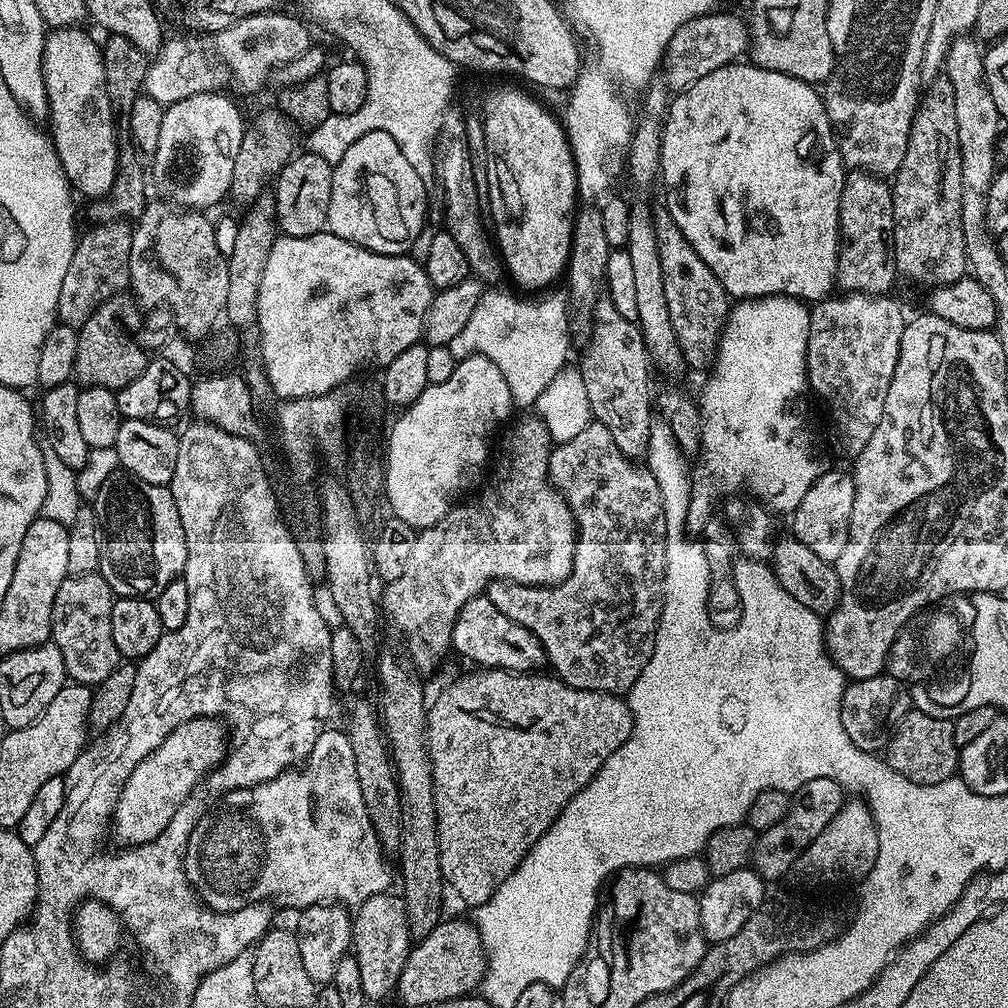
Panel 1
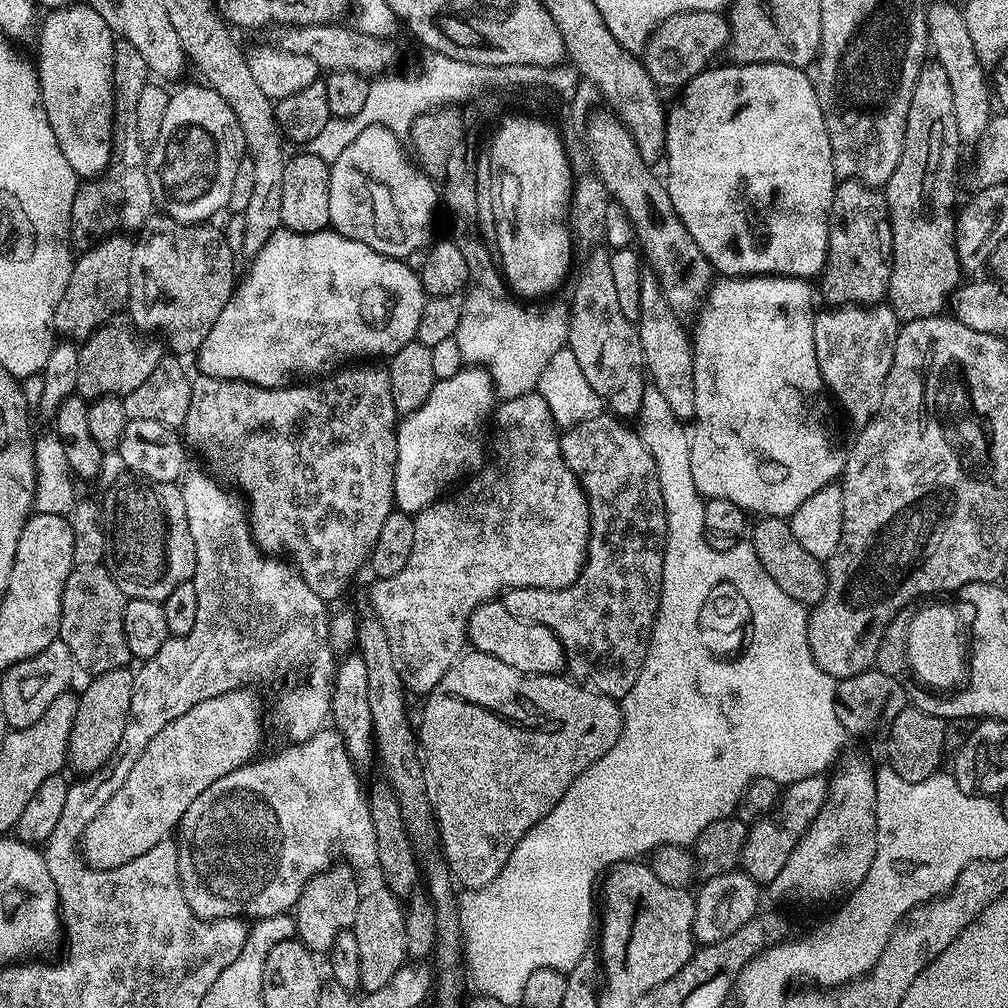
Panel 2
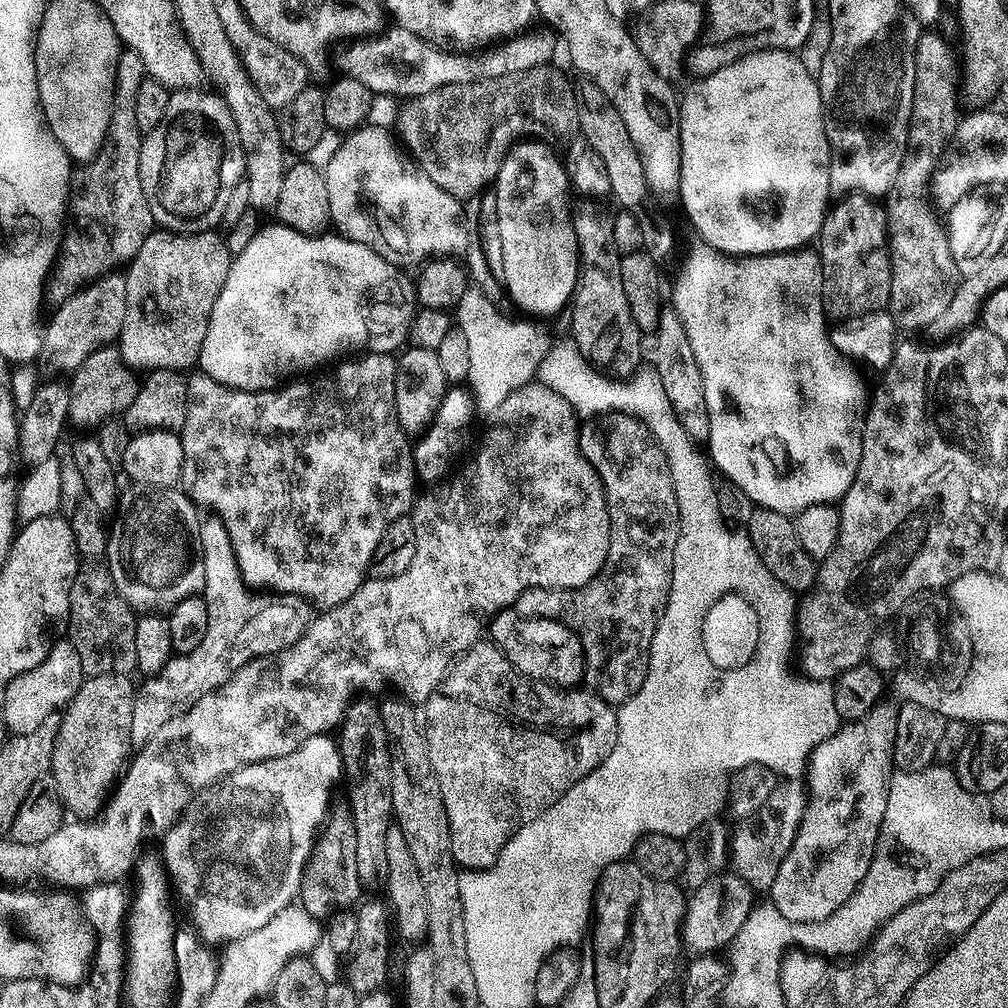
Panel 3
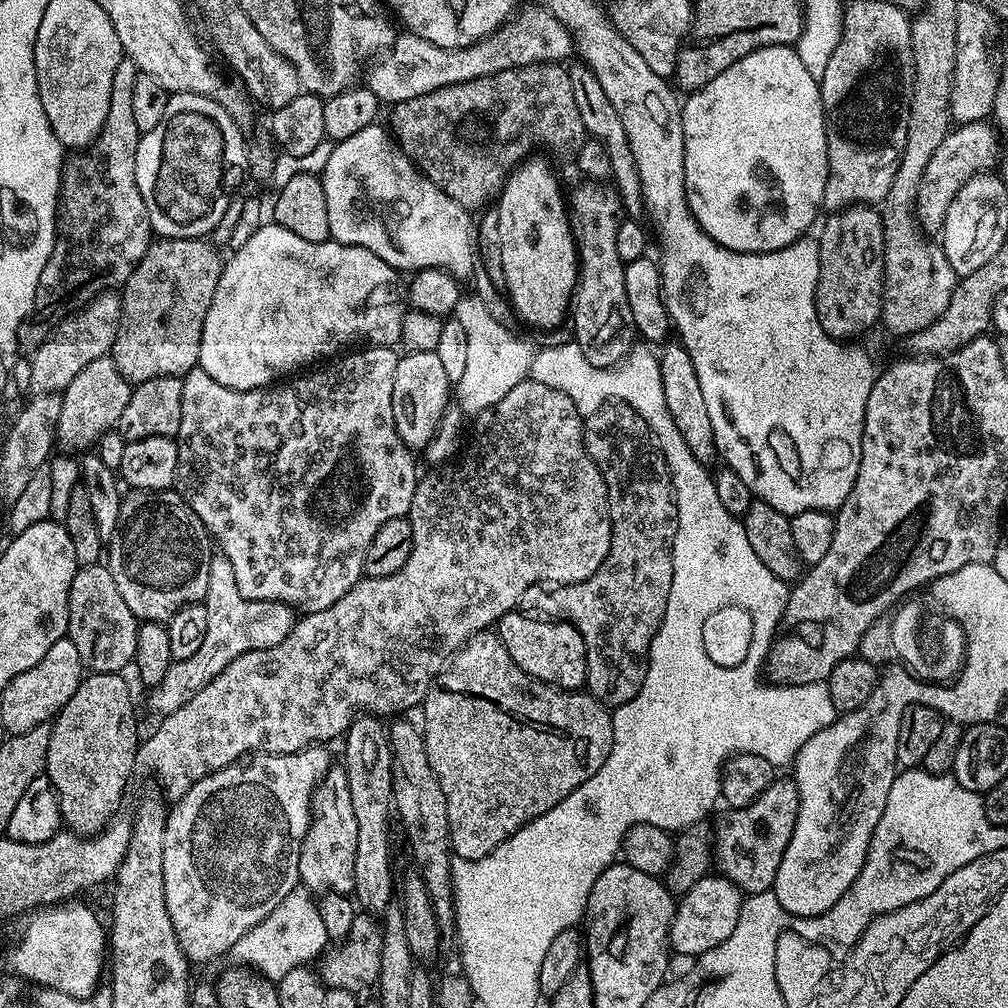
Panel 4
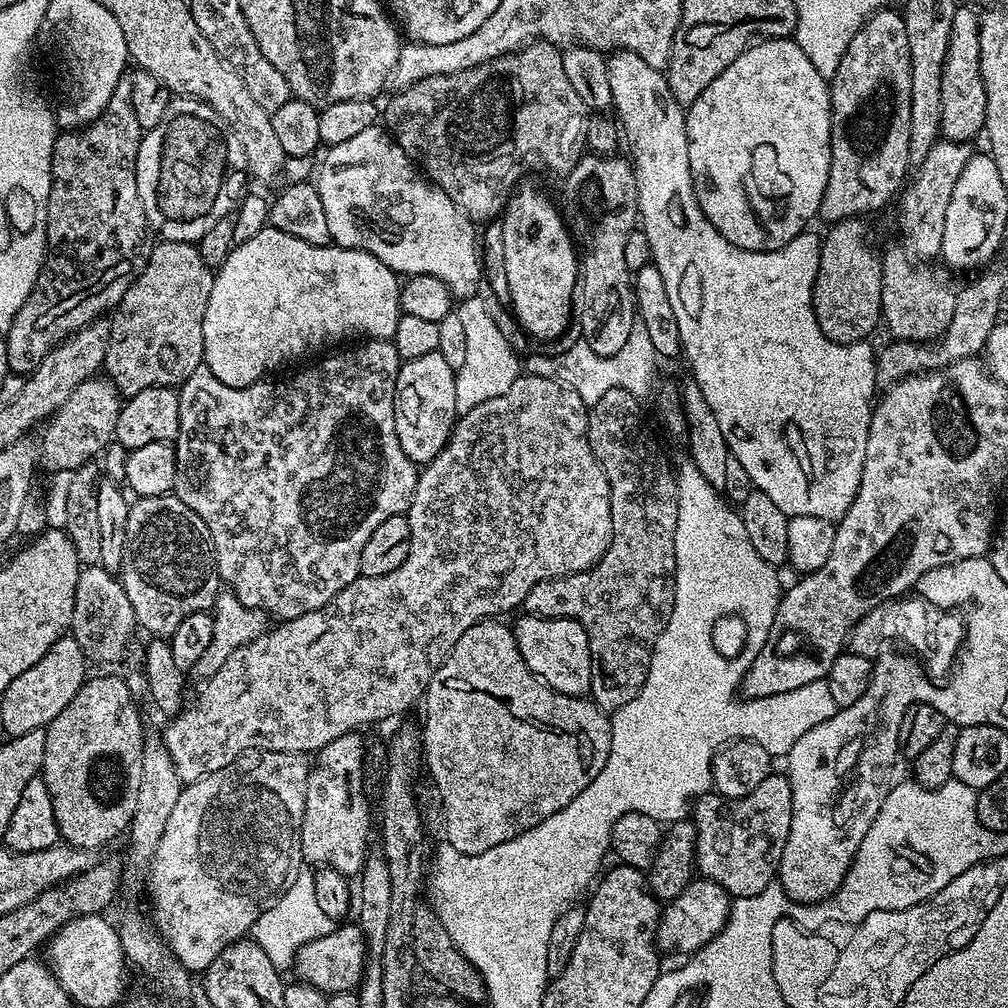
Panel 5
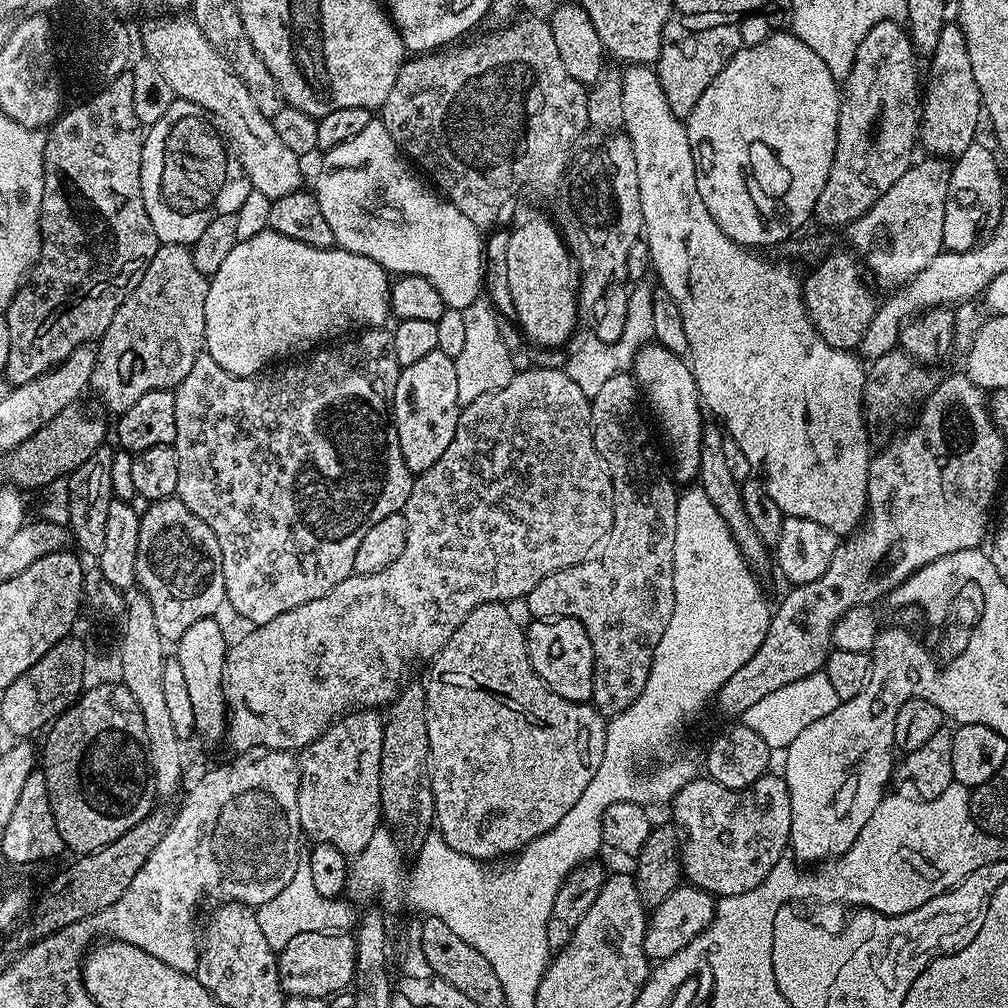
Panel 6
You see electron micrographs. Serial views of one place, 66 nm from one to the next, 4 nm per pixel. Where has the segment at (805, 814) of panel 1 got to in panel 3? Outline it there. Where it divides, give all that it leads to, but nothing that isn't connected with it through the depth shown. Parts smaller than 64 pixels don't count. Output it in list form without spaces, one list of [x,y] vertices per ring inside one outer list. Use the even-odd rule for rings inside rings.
[[[784,778],[777,783],[775,790],[766,802],[752,816],[745,816],[731,829],[730,868],[741,876],[753,890],[771,889],[774,877],[782,858],[790,854],[798,826],[804,817],[804,807],[808,805],[806,784],[800,778]]]

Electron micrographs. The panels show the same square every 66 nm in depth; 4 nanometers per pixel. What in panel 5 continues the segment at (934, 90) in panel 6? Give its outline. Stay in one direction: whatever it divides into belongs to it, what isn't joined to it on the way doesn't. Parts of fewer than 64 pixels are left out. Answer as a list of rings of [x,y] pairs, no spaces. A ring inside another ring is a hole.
[[[964,6],[957,7],[950,22],[950,42],[946,62],[942,66],[942,118],[940,119],[941,137],[956,144],[972,142],[976,135],[979,137],[984,131],[986,88],[982,82],[978,58],[979,29],[979,15]]]

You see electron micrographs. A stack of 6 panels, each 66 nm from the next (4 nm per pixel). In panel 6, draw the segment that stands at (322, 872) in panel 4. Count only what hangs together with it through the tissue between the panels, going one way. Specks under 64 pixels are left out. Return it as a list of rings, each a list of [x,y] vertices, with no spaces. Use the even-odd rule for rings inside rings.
[[[353,710],[337,719],[331,726],[329,726],[318,739],[308,744],[299,753],[298,759],[300,761],[300,781],[298,782],[298,818],[300,819],[299,831],[304,832],[312,839],[312,842],[319,842],[322,844],[329,844],[332,848],[336,848],[343,852],[349,858],[355,858],[360,855],[364,847],[371,840],[378,829],[378,825],[382,820],[382,813],[380,811],[380,763],[382,762],[382,738],[384,737],[384,720],[381,713],[376,710]]]

